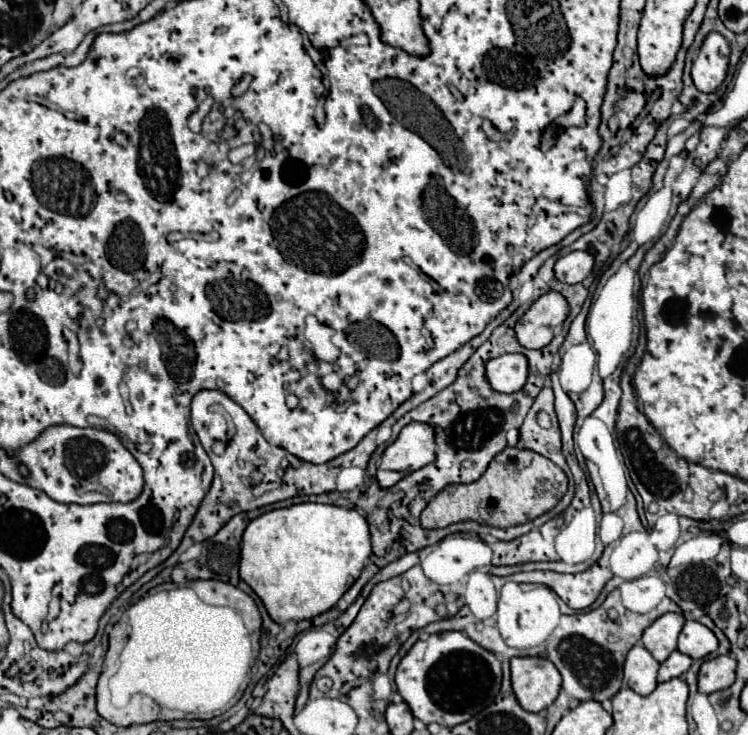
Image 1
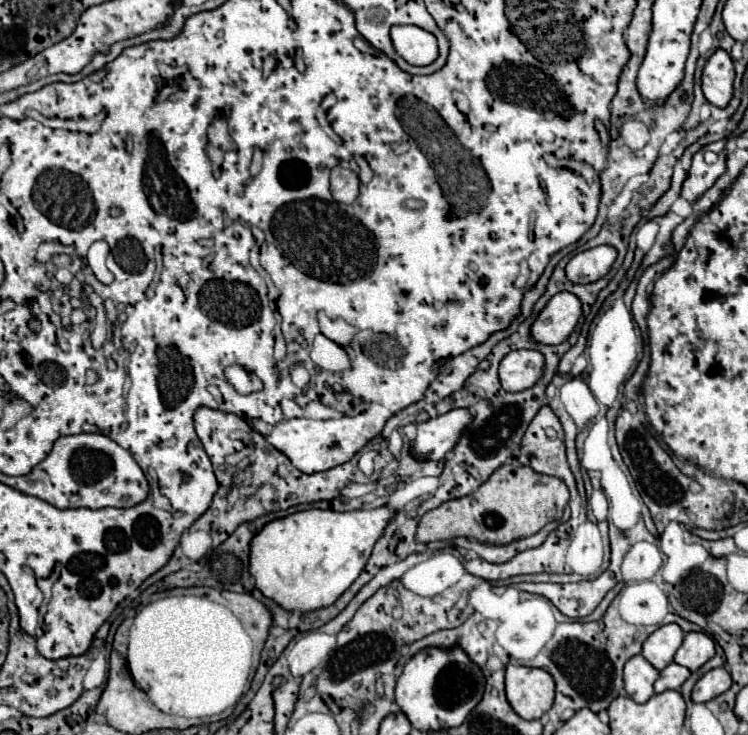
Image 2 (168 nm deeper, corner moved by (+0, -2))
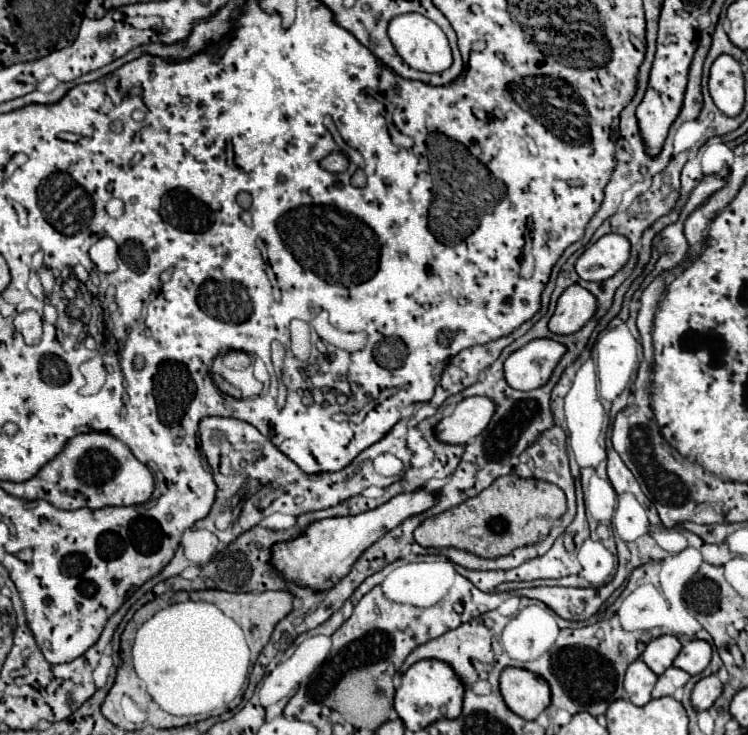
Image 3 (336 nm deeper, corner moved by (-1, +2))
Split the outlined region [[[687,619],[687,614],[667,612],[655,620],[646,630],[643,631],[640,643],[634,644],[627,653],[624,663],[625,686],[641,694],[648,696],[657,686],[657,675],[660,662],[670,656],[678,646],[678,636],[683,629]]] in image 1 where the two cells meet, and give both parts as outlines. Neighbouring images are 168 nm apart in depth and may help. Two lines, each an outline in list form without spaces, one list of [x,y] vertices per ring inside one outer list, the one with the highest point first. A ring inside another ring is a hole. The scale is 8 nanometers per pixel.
[[[667,612],[643,631],[640,643],[645,646],[655,660],[663,662],[678,646],[678,636],[683,629],[687,614]]]
[[[642,643],[634,644],[624,663],[625,686],[641,696],[648,696],[657,686],[659,668],[660,662]]]

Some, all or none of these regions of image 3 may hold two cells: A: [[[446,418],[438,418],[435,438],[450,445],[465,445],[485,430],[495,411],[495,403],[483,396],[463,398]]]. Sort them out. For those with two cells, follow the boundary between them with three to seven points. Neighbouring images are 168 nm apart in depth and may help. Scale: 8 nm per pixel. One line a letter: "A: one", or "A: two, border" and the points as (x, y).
A: one

